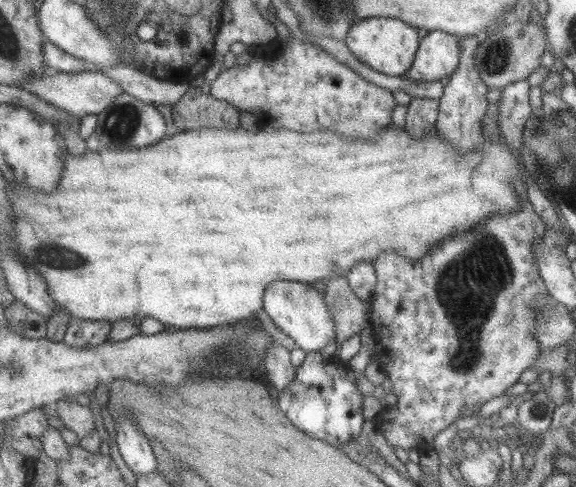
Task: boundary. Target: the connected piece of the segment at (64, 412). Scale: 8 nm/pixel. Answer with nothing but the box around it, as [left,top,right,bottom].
[57,400,96,439]

